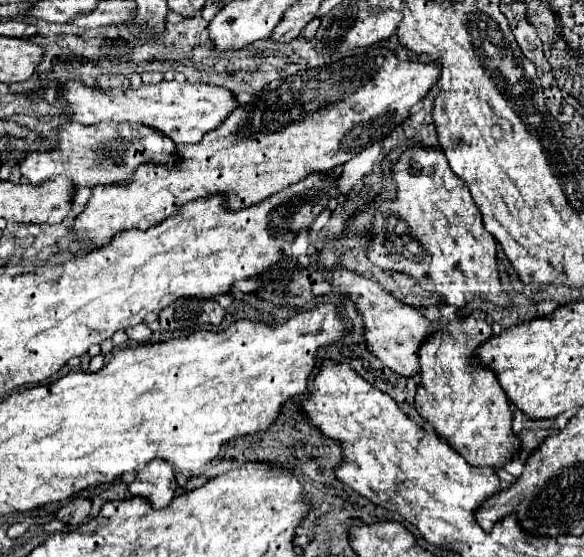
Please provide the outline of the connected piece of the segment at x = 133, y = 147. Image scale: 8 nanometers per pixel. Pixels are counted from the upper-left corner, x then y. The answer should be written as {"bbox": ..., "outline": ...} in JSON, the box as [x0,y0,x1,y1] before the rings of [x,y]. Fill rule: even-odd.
{"bbox":[18,121,176,205],"outline":[[[102,121],[96,125],[64,123],[58,127],[58,145],[45,151],[30,151],[18,163],[22,175],[33,185],[39,185],[51,176],[63,174],[75,184],[76,205],[84,205],[90,197],[90,189],[96,185],[108,185],[122,181],[136,171],[140,163],[172,163],[176,155],[176,145],[166,135],[152,131],[150,127],[138,123],[112,123]]]}

